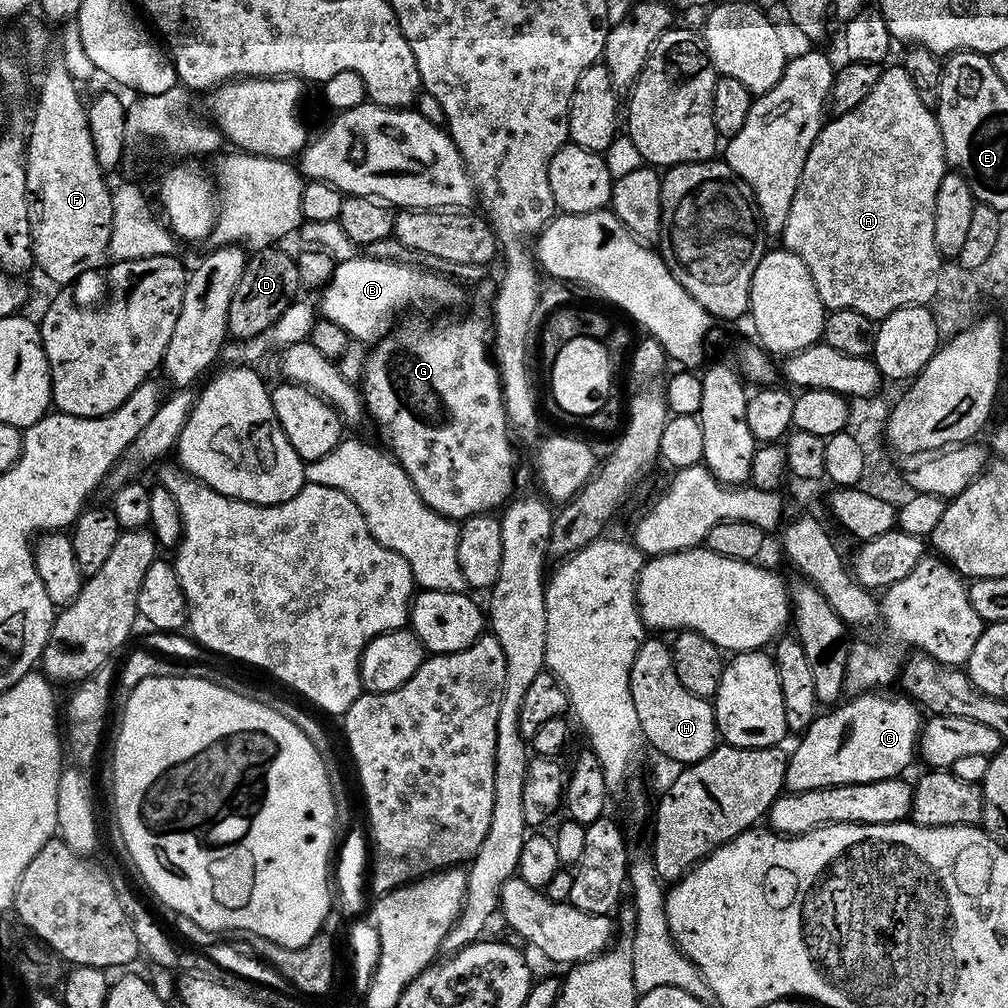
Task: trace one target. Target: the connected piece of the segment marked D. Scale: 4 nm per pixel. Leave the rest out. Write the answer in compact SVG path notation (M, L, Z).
M271 247L257 249L248 259L246 270L230 302L227 315L229 335L236 340L249 340L264 333L297 299L301 289L297 259Z

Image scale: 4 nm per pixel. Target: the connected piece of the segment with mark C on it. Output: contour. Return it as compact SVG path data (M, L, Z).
M868 690L825 711L828 712L825 716L824 713L817 715L816 720L797 739L800 741L796 749L791 749L784 779L789 793L839 784L895 780L905 775L904 771L911 766L912 759L915 761L918 756L922 712L903 695L892 697L880 694L879 691Z

